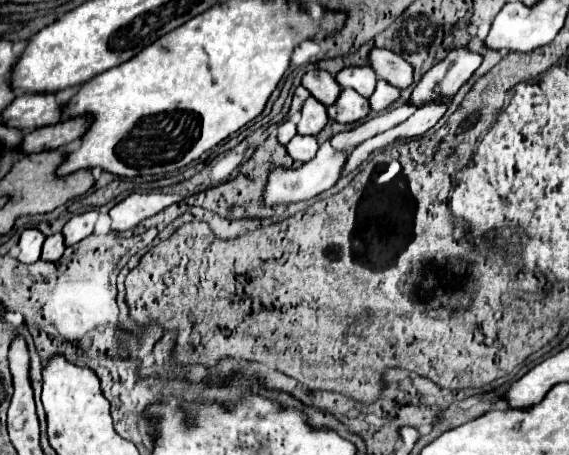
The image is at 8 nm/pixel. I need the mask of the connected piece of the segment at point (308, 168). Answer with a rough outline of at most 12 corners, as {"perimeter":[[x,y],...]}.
{"perimeter":[[326,140],[296,170],[268,176],[266,206],[316,198],[332,188],[350,152]]}

